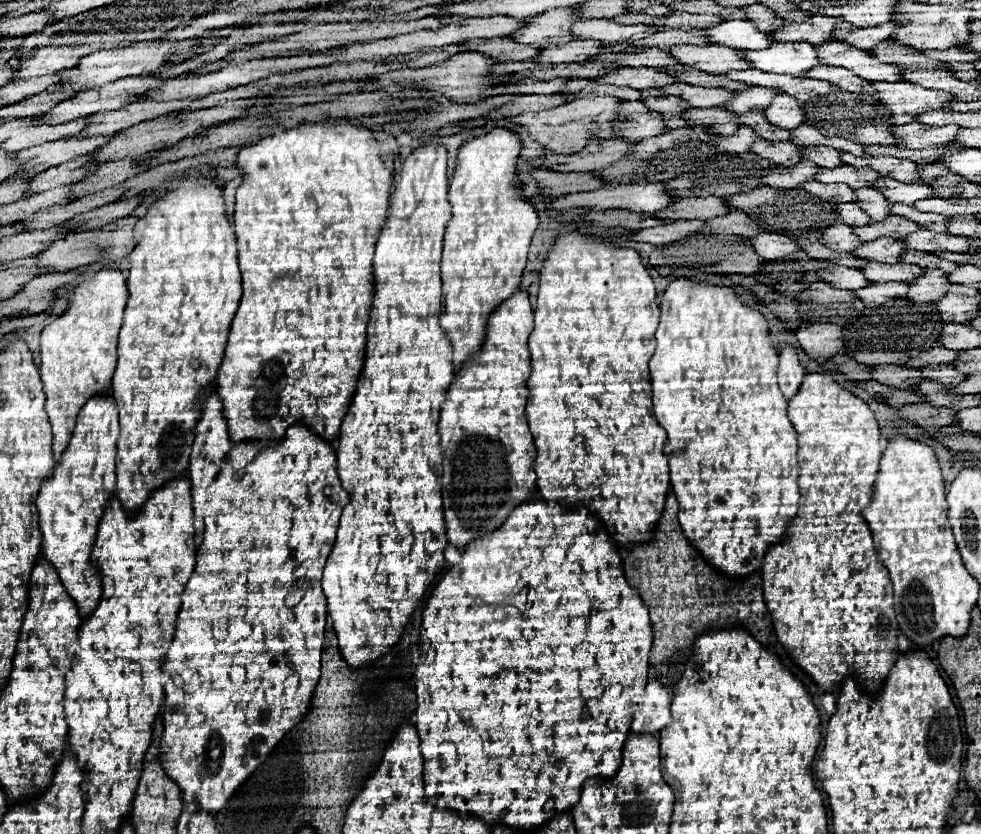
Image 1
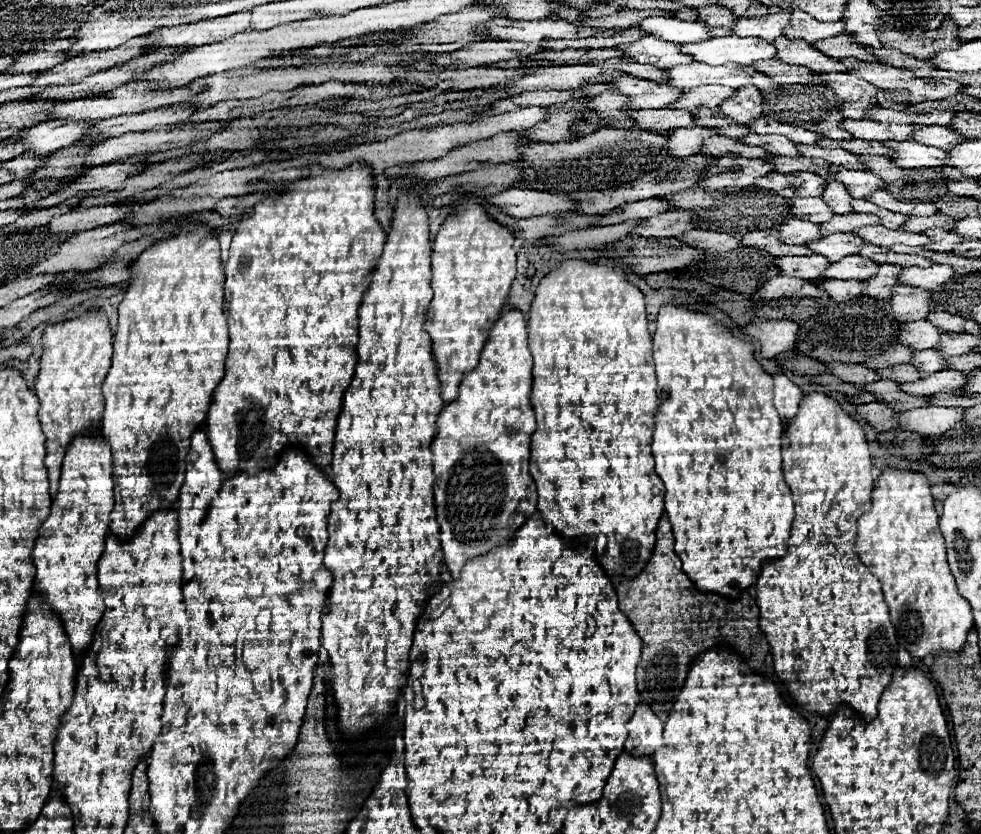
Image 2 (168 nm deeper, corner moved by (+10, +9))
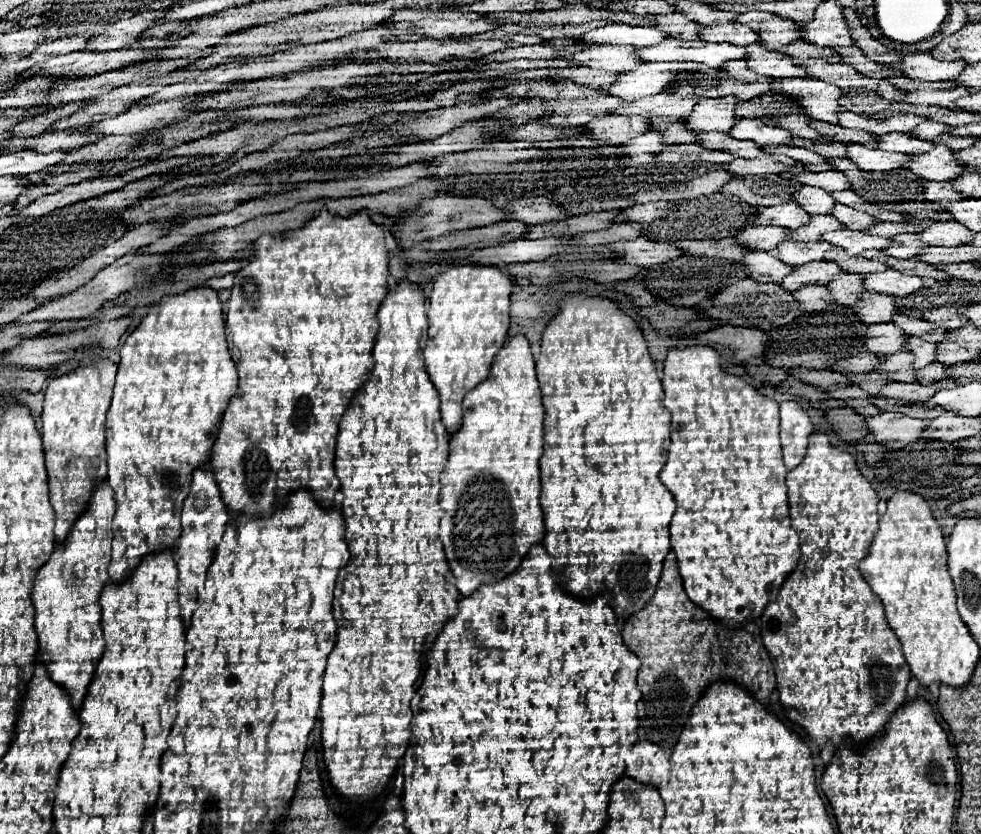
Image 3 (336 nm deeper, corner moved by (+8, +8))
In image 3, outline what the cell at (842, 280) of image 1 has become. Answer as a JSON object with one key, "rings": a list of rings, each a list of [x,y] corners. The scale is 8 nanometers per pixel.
{"rings":[[[753,251],[751,255],[743,257],[741,263],[751,271],[751,279],[755,281],[773,281],[779,283],[783,281],[789,273],[793,273],[793,265],[779,261],[775,255],[765,253],[765,251]]]}

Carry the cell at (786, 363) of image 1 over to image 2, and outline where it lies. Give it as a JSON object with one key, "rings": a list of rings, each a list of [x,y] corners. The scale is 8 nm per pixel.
{"rings":[[[779,374],[775,376],[775,408],[779,412],[779,418],[783,422],[783,426],[789,426],[793,416],[799,410],[801,404],[801,390],[799,386],[795,386],[787,376]]]}

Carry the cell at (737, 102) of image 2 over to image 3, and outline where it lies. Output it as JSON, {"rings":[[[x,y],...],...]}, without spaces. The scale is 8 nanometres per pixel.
{"rings":[[[719,97],[719,99],[701,99],[699,105],[695,105],[693,113],[685,117],[689,129],[695,131],[723,131],[729,133],[733,125],[737,123],[737,109],[739,101],[735,97]]]}

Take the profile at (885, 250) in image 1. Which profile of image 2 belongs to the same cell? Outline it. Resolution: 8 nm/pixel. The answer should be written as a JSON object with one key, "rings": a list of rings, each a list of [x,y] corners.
{"rings":[[[831,234],[825,238],[813,240],[813,244],[807,244],[807,246],[811,248],[813,254],[821,254],[829,262],[835,262],[847,254],[855,254],[861,244],[865,244],[865,242],[861,238],[857,238],[855,234]]]}

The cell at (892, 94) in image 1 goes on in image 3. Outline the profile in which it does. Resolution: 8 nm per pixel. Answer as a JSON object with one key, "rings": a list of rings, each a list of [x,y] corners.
{"rings":[[[807,77],[781,79],[773,85],[771,91],[787,93],[789,97],[799,97],[801,103],[807,107],[807,113],[813,113],[813,119],[819,121],[837,123],[839,113],[843,111],[843,107],[839,105],[843,91],[823,79],[807,79]]]}

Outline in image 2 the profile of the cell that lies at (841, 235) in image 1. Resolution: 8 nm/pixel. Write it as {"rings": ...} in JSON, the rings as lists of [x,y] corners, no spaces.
{"rings":[[[793,218],[793,220],[787,220],[785,224],[777,226],[777,238],[785,244],[807,244],[821,236],[819,236],[817,224]]]}

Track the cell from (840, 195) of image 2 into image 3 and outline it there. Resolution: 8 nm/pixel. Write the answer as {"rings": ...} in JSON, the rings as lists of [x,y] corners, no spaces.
{"rings":[[[805,185],[795,195],[795,201],[803,209],[807,209],[811,215],[817,215],[817,213],[829,215],[829,213],[833,213],[833,207],[835,207],[835,199],[831,197],[831,193],[827,193],[825,189],[819,189],[819,187],[809,187],[809,185]]]}

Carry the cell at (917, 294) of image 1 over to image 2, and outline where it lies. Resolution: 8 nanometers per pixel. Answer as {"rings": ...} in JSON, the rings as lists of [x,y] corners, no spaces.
{"rings":[[[891,264],[881,266],[881,268],[879,268],[873,276],[869,276],[869,280],[865,282],[863,294],[871,296],[871,298],[881,298],[881,300],[889,298],[893,286],[897,284],[893,276],[895,276],[899,270],[901,270],[899,266],[891,266]]]}

